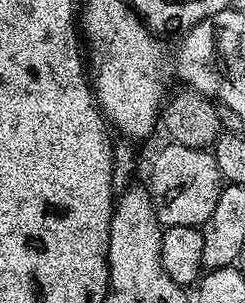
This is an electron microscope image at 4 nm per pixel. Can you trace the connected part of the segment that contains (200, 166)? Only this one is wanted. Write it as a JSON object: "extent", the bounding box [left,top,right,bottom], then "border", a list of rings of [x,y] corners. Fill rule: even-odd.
{"extent":[148,143,224,228],"border":[[[167,143],[167,148],[162,148],[158,152],[158,157],[154,160],[154,165],[150,168],[150,181],[148,187],[150,197],[156,210],[156,218],[166,228],[172,226],[192,226],[197,228],[206,223],[212,214],[212,209],[216,206],[216,198],[220,198],[224,181],[220,174],[220,166],[216,166],[216,158],[213,151],[204,148],[189,148],[179,144]]]}

